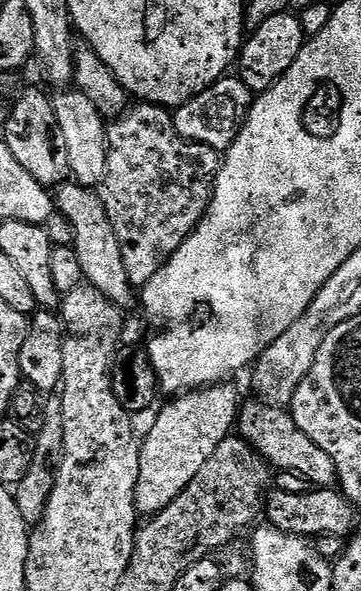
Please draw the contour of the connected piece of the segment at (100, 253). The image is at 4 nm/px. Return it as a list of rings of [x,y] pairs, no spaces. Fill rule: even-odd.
[[[76,182],[58,184],[55,188],[55,208],[60,215],[64,216],[70,230],[73,232],[71,247],[75,250],[75,254],[79,260],[82,277],[84,277],[91,287],[99,289],[118,308],[122,310],[128,309],[127,306],[132,300],[134,303],[135,289],[129,283],[127,272],[123,270],[123,256],[119,254],[119,244],[115,238],[115,232],[111,230],[111,222],[107,218],[100,195],[94,189],[85,188]]]

